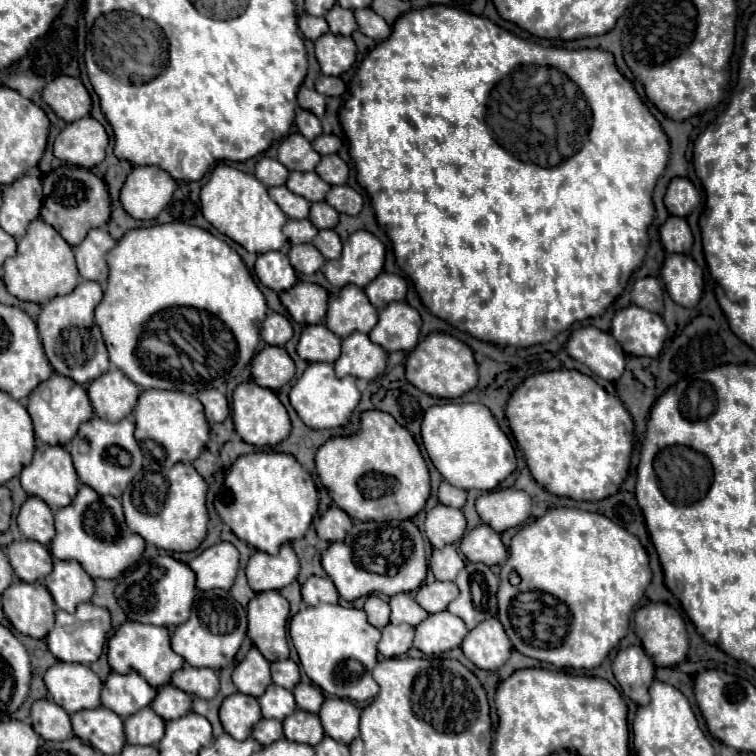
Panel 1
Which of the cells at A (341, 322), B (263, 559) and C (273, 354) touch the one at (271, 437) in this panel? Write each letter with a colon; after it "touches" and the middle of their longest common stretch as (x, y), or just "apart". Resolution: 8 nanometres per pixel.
A: apart
B: apart
C: touches (261, 385)

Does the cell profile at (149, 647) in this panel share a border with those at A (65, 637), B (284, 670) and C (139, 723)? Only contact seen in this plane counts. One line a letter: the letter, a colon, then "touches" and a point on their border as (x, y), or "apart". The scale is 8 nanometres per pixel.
A: touches (105, 643)
B: apart
C: apart

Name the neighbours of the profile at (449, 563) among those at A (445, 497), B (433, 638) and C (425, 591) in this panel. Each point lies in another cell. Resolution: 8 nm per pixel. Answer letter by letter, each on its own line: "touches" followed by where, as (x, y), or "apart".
A: apart
B: apart
C: touches (444, 580)

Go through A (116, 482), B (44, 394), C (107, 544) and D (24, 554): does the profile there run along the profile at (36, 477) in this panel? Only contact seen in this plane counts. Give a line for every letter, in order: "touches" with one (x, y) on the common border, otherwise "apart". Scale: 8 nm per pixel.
A: touches (73, 463)
B: touches (50, 444)
C: touches (70, 500)
D: apart

